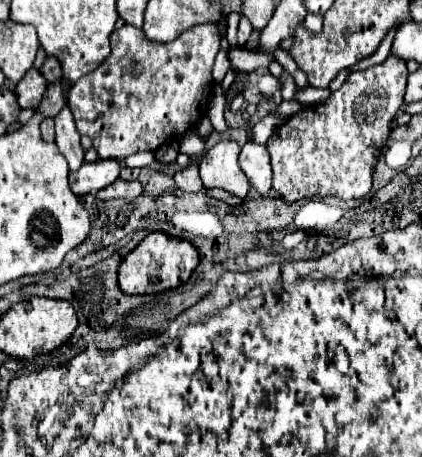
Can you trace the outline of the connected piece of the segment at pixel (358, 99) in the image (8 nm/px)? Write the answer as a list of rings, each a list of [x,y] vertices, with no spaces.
[[[388,55],[386,61],[380,65],[350,73],[344,85],[338,91],[334,91],[324,103],[312,105],[302,113],[296,113],[290,119],[286,119],[266,143],[272,157],[272,187],[278,191],[278,195],[288,203],[324,195],[336,195],[342,199],[364,197],[372,187],[372,169],[390,133],[394,115],[404,103],[406,79],[406,61],[396,55]]]

